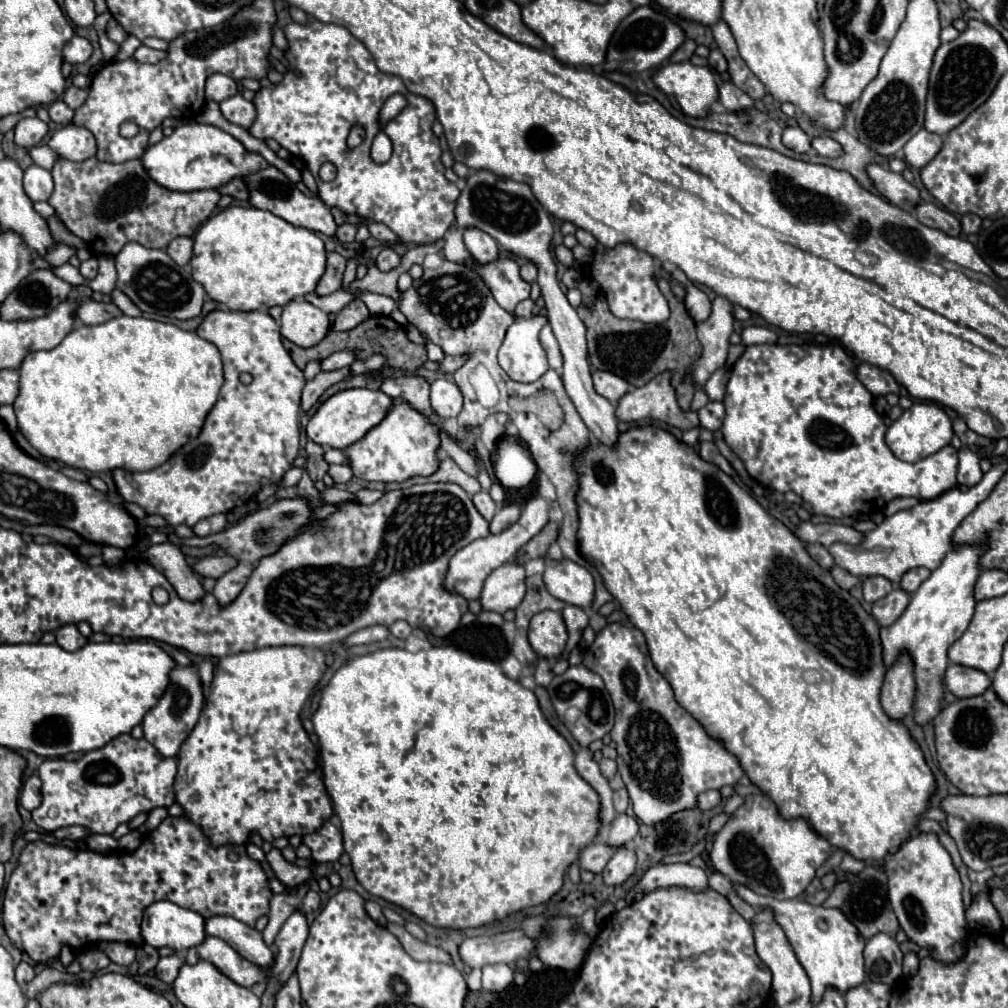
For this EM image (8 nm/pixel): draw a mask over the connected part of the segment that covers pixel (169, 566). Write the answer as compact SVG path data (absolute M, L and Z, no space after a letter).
M172 543L152 545L144 557L152 567L156 567L172 583L172 587L176 589L180 599L200 601L206 595L202 583L196 579L190 565L186 563L182 551L176 545L172 545Z

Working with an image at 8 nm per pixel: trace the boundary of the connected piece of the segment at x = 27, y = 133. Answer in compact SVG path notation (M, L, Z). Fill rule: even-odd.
M24 117L18 121L16 129L14 129L16 137L14 137L14 143L18 147L34 147L42 141L42 137L48 133L48 125L44 121L40 121L38 117Z

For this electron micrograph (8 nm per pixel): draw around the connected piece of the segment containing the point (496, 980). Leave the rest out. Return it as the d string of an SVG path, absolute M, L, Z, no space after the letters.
M494 963L482 967L482 989L484 991L504 991L512 983L512 969L506 963Z

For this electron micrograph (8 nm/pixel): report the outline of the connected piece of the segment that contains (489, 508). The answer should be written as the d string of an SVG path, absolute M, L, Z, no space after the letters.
M478 491L478 493L474 495L474 505L476 505L476 509L480 511L480 515L482 515L486 521L490 521L490 519L494 517L494 513L496 513L496 505L494 505L492 497L490 497L486 491Z

